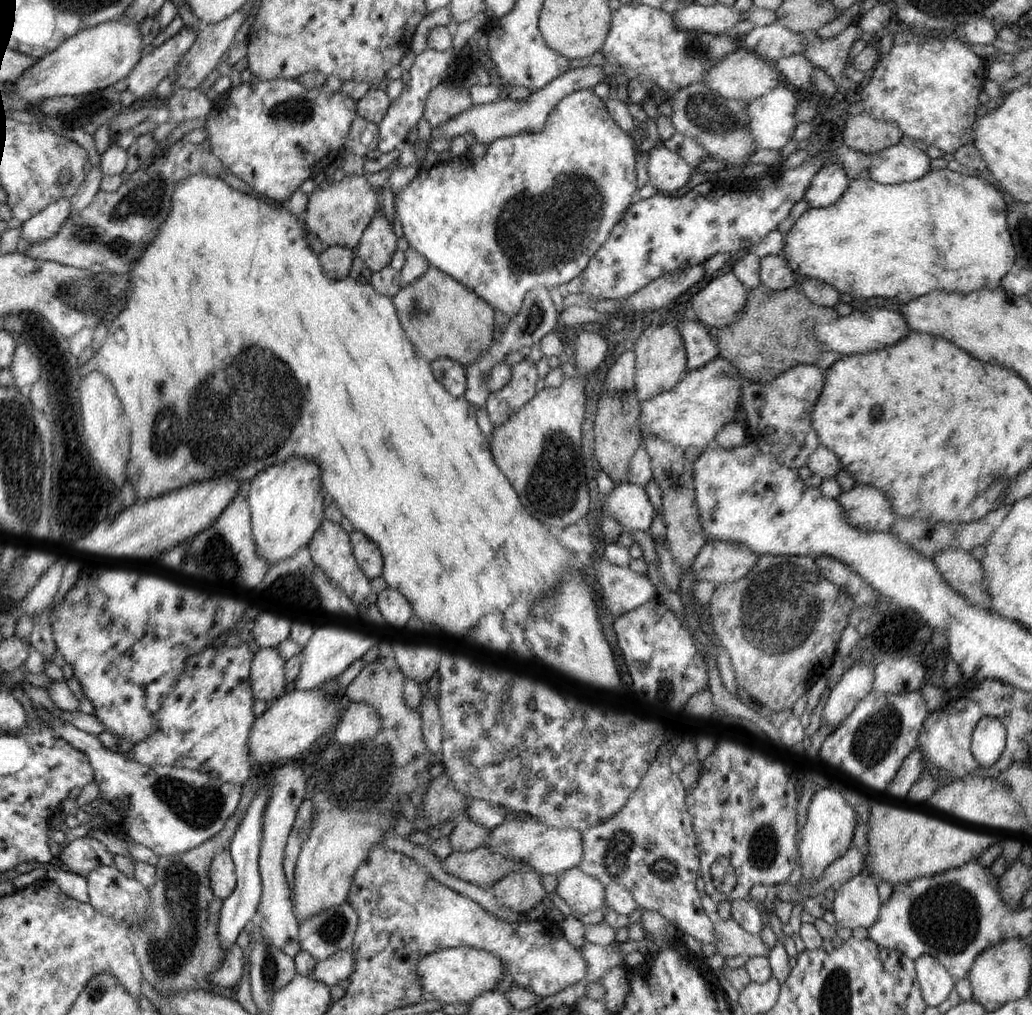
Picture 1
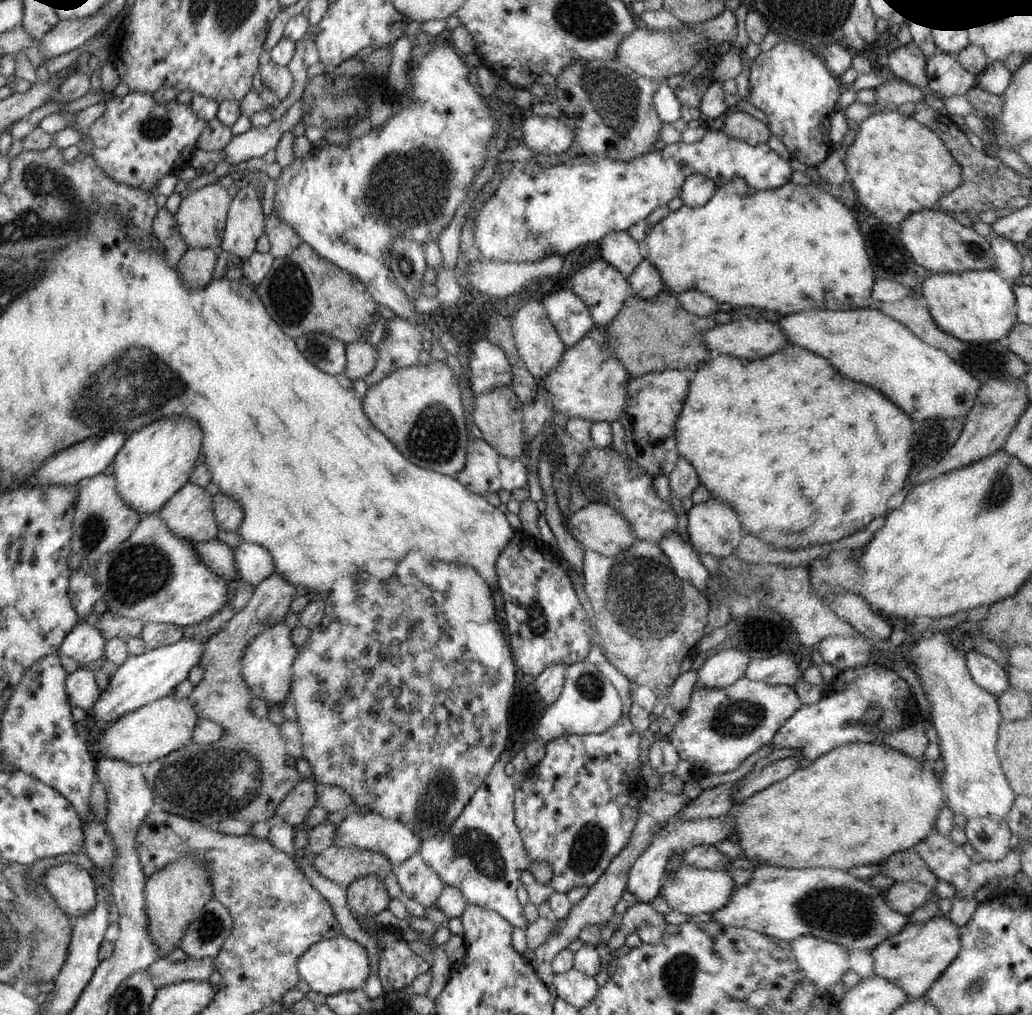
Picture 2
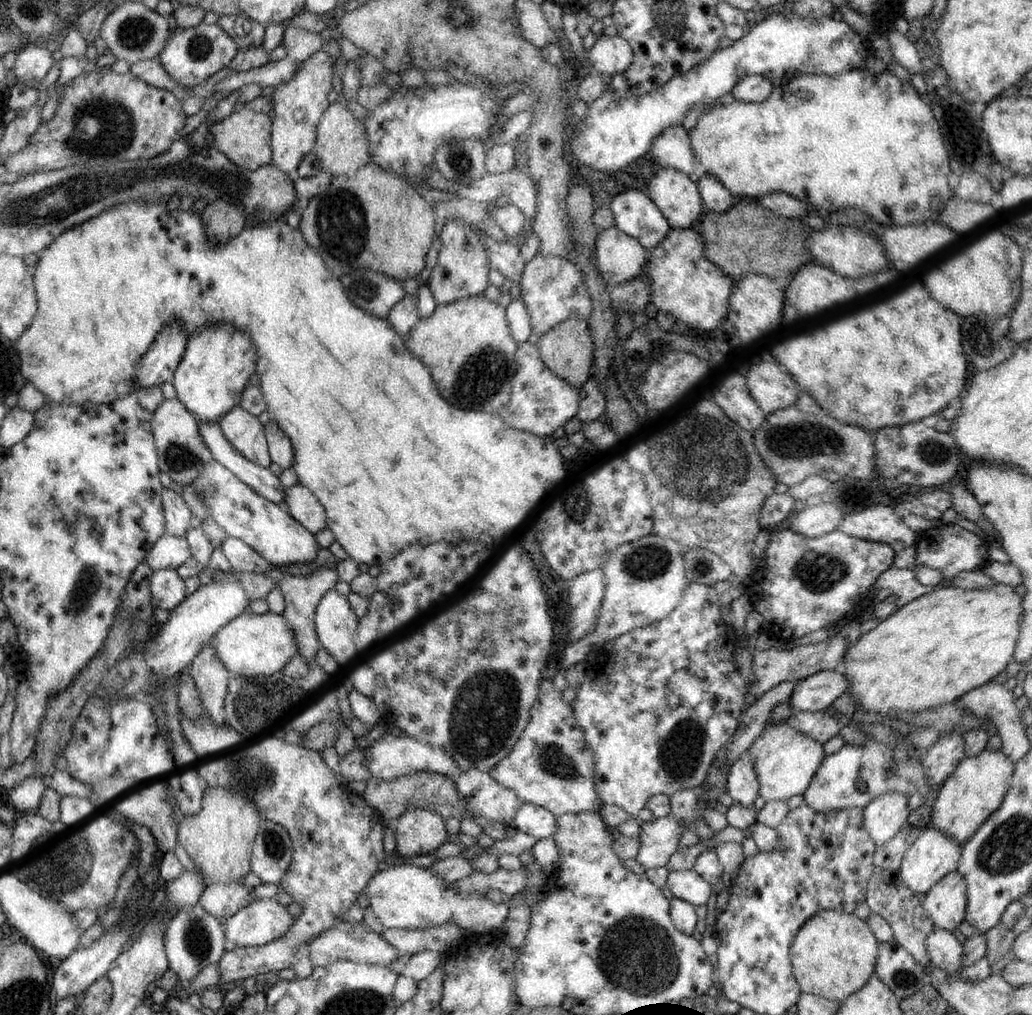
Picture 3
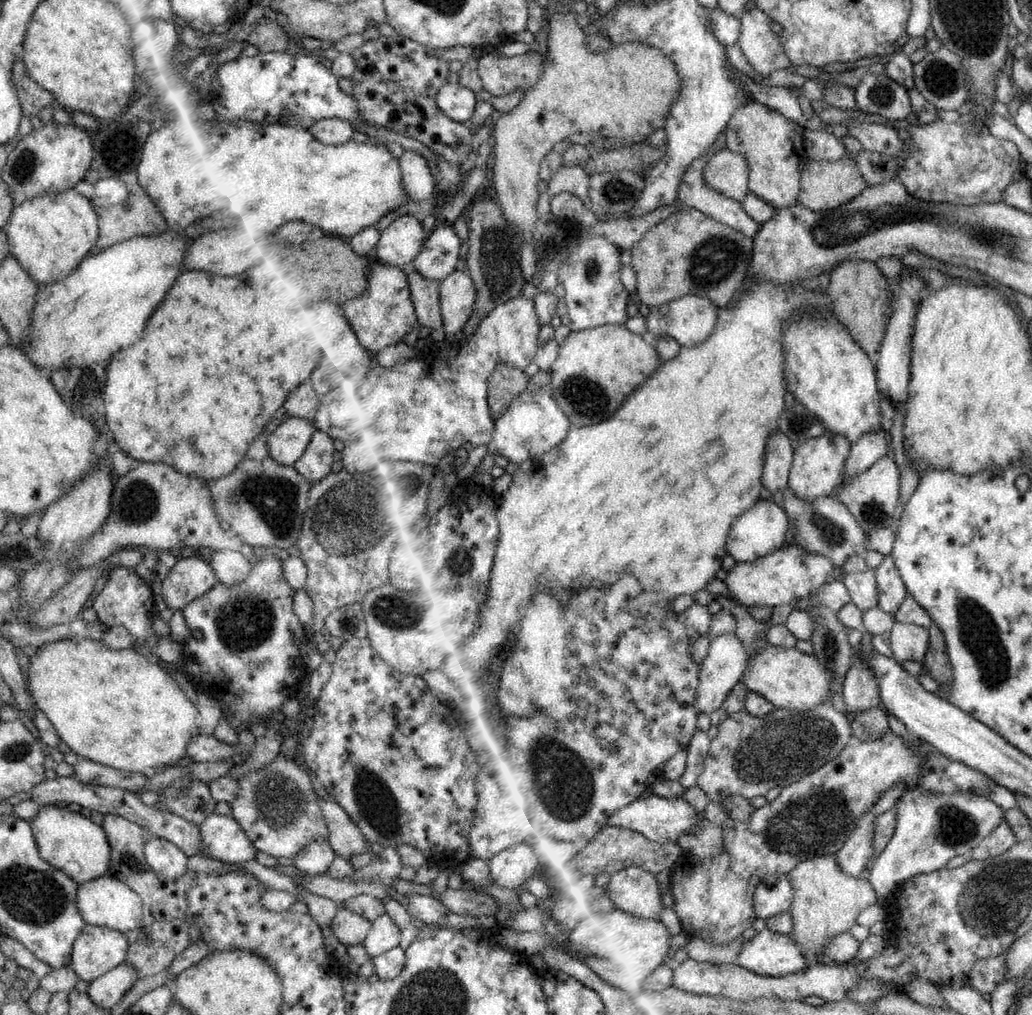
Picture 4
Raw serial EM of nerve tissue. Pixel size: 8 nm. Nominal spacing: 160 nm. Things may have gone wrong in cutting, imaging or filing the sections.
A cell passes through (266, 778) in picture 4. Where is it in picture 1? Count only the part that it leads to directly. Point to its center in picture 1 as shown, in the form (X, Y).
(860, 902)

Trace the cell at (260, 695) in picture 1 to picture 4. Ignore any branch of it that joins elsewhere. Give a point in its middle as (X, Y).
(908, 642)

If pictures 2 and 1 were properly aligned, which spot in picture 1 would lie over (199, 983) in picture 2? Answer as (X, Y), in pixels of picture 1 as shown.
(331, 984)

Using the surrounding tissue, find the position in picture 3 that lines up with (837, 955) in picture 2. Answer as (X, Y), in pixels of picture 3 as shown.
(898, 824)

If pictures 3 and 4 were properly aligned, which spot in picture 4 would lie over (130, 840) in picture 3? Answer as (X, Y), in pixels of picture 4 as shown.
(921, 891)

